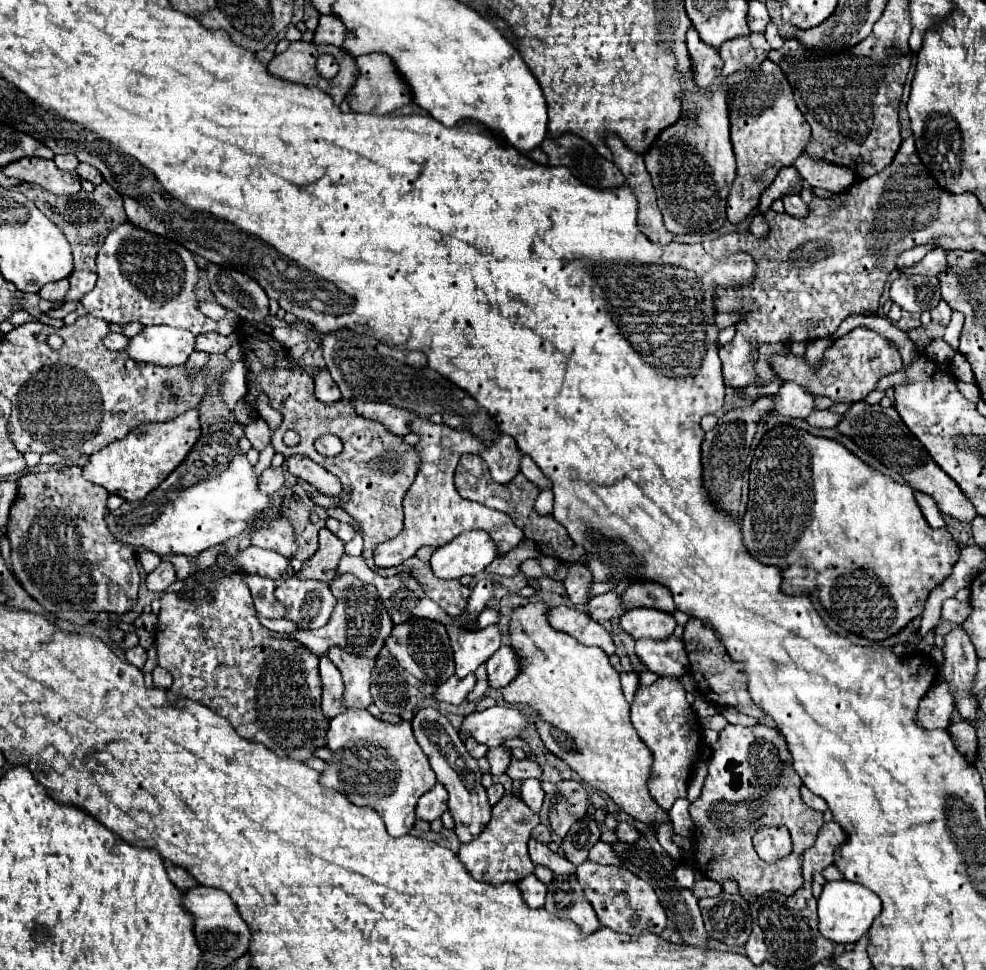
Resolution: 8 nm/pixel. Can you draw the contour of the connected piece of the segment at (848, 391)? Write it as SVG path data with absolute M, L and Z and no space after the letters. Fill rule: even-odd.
M854 328L826 350L826 358L818 370L810 370L806 360L794 354L772 356L772 366L784 382L794 380L798 384L806 384L814 396L830 396L834 402L858 402L874 390L882 376L898 372L902 368L902 358L896 346L890 344L884 336L878 336L868 328Z

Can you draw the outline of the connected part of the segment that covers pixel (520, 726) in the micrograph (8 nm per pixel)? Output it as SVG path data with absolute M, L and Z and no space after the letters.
M492 706L482 712L468 714L460 732L470 732L488 748L504 744L508 738L518 738L528 728L528 716L514 706Z

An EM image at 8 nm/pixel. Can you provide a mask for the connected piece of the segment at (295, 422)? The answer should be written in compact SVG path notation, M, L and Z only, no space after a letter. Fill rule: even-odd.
M242 322L236 328L238 336L240 336L240 344L244 348L246 354L246 364L248 364L248 394L246 400L252 404L256 390L262 390L268 394L268 400L272 404L272 408L276 408L282 416L284 422L282 426L272 434L272 446L276 452L282 452L284 456L308 456L310 460L314 460L316 464L324 466L328 472L332 472L334 476L340 478L342 486L350 488L350 494L340 494L340 502L342 508L360 522L360 530L364 536L364 552L362 558L366 560L366 564L370 566L370 570L374 570L380 576L394 576L398 572L414 572L414 576L422 582L424 592L430 600L434 600L440 608L444 608L450 616L462 614L462 608L466 606L466 598L470 596L470 588L462 586L460 580L442 580L436 578L432 572L432 566L428 562L418 560L416 556L408 558L406 562L402 562L400 566L394 568L378 568L372 560L372 550L376 544L386 542L390 538L394 538L402 528L404 528L404 514L402 514L402 498L406 494L406 490L410 488L414 474L416 474L416 466L418 466L418 454L414 454L414 448L404 444L400 436L388 432L380 422L374 420L366 420L360 418L354 408L346 402L336 402L334 406L326 406L322 402L318 402L318 398L314 396L314 380L308 374L300 374L300 368L296 366L296 370L288 370L288 350L284 346L280 346L272 336L254 330L252 326L244 326ZM286 430L294 430L300 434L300 442L296 446L286 446L282 436ZM322 434L334 434L344 442L344 450L334 456L322 456L316 452L314 448L314 440Z

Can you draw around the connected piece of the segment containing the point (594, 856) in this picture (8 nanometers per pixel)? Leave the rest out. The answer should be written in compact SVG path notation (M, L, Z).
M602 840L592 846L592 850L588 852L588 860L598 862L598 864L616 864L616 866L620 864L620 858L614 856L610 844L606 844L606 842L602 842Z

